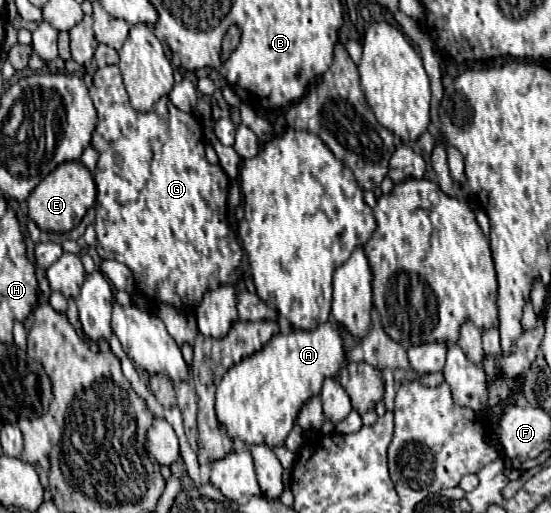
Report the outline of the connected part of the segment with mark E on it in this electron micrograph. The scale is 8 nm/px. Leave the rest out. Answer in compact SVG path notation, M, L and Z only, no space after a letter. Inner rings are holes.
M67 161L55 167L29 195L27 207L29 207L29 217L45 231L69 231L79 223L79 217L87 213L89 207L95 205L95 179L93 173L81 163L81 161Z

